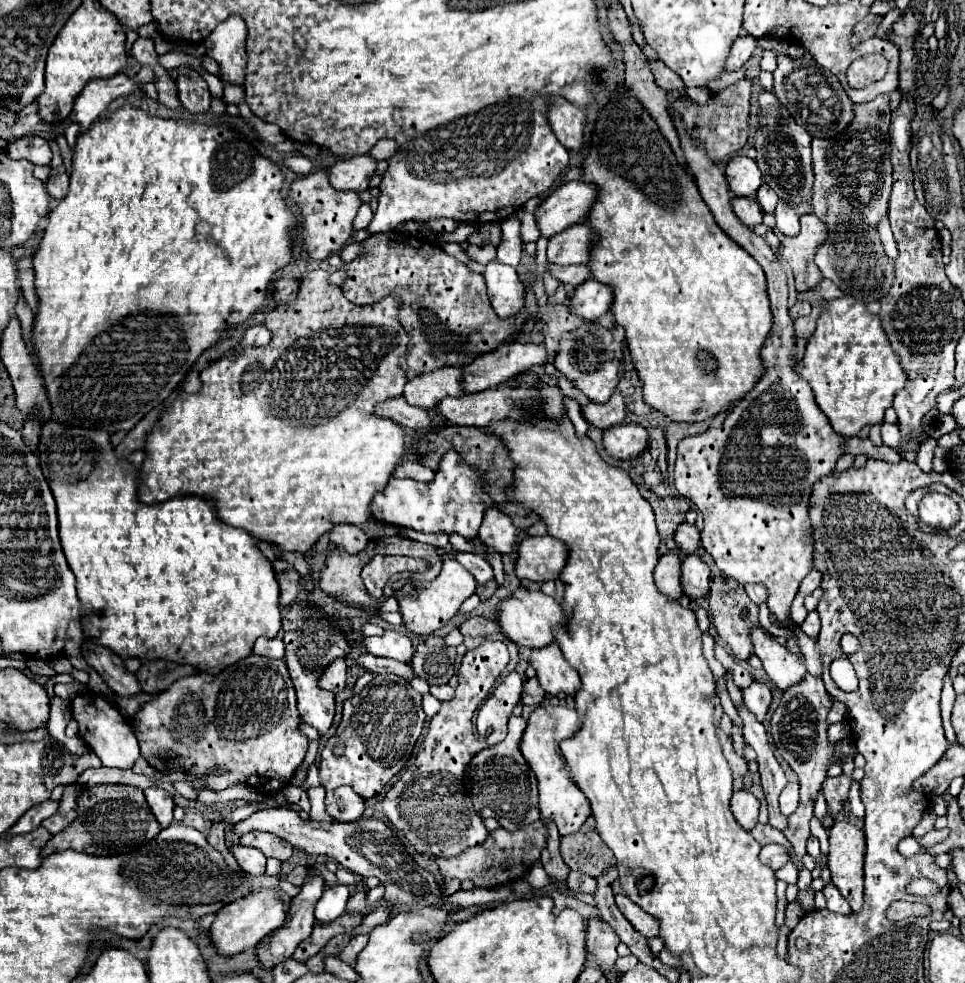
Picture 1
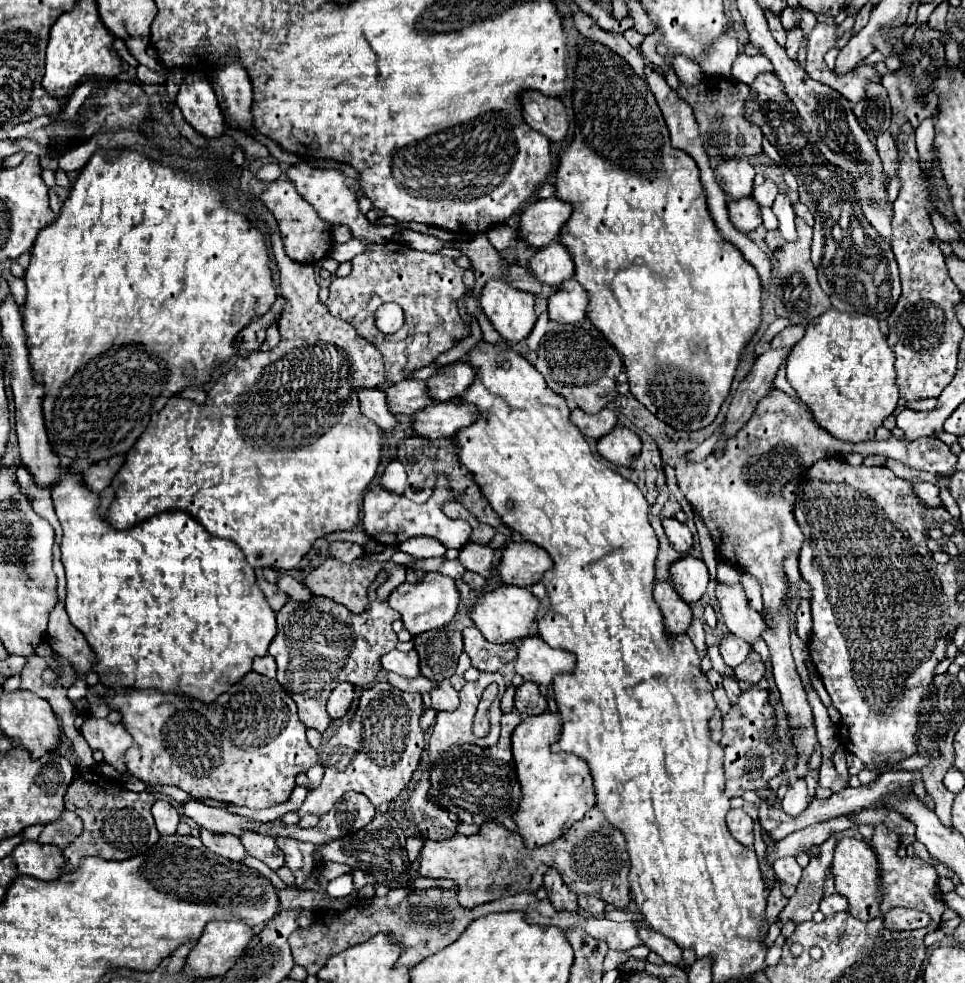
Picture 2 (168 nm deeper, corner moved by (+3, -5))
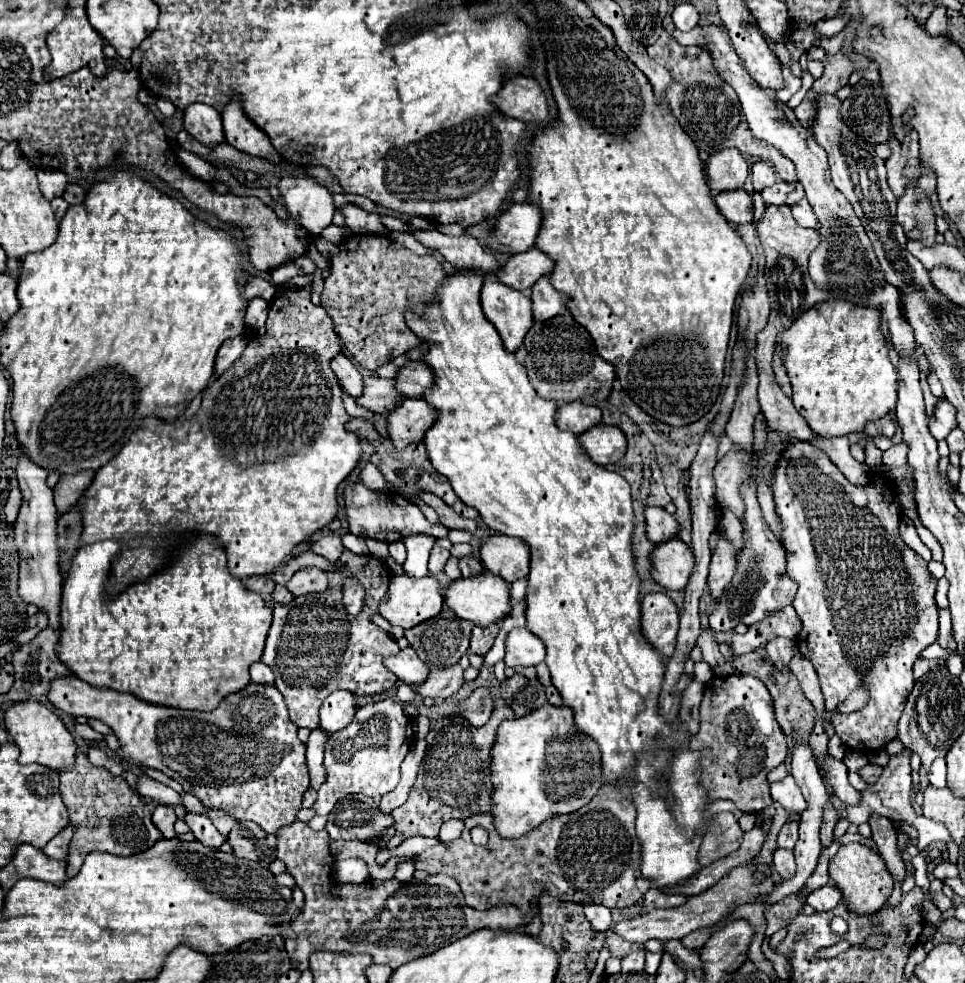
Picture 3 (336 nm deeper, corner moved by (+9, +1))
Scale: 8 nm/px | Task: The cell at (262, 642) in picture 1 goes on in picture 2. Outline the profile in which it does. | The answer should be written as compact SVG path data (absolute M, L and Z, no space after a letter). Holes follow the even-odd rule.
M263 655L263 657L257 657L253 661L253 671L261 673L261 675L269 675L269 677L275 677L275 669L277 669L277 663L271 655Z

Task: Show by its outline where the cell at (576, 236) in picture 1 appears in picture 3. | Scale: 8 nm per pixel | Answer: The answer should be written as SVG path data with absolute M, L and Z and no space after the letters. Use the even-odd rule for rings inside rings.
M537 247L511 255L509 261L499 269L497 279L517 291L525 291L529 287L533 287L533 283L543 277L549 275L553 271L553 261L541 253Z

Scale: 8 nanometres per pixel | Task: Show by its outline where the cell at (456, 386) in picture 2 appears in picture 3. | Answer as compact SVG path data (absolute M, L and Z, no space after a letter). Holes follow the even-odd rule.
M411 361L395 375L395 389L407 399L419 399L433 385L433 373L421 361Z

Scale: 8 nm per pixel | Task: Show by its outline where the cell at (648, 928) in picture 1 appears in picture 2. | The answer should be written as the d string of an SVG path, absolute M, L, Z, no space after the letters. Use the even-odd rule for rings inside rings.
M635 921L635 925L639 927L639 935L643 939L643 945L649 951L655 951L659 957L663 957L665 963L679 965L679 961L681 961L681 949L677 949L677 945L669 937L661 935L661 933L657 933L653 929L649 929L645 921Z

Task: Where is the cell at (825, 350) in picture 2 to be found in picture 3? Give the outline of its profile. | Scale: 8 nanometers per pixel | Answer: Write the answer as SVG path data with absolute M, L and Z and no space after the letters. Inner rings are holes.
M831 299L823 305L813 305L803 317L795 319L789 329L779 333L777 345L793 385L793 405L807 419L809 427L829 439L849 433L861 433L867 421L877 421L887 415L897 403L897 371L889 359L887 345L879 329L879 311L859 307L851 301Z

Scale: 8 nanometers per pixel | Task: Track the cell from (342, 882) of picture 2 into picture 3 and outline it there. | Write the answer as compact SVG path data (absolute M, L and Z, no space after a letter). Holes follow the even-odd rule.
M345 859L335 863L335 877L339 883L363 883L369 877L369 867L363 859Z

